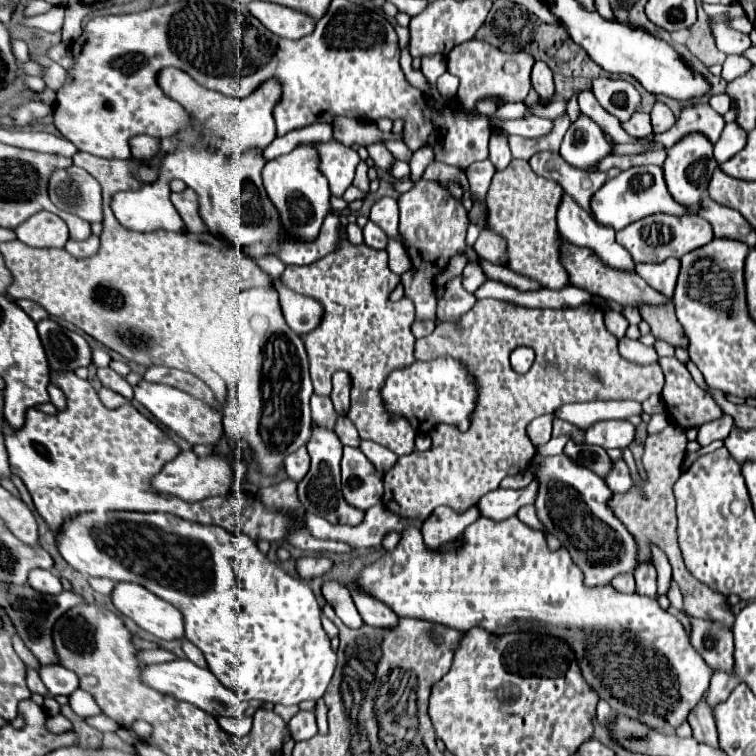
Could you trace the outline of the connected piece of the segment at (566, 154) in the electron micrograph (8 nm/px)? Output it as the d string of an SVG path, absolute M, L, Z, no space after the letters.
M579 115L577 121L569 125L561 143L561 157L579 169L593 171L595 163L609 153L609 143L603 131L587 115Z

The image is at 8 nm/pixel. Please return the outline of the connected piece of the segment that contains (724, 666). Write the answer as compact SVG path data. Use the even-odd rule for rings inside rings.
M691 619L691 645L711 669L733 673L735 659L731 629L711 621Z

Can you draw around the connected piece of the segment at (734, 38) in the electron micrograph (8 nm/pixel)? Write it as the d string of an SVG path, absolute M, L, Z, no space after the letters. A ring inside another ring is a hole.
M713 17L711 25L713 25L713 37L715 37L719 51L723 51L727 55L731 55L731 53L741 55L741 51L747 51L751 47L749 35L729 29L725 17Z

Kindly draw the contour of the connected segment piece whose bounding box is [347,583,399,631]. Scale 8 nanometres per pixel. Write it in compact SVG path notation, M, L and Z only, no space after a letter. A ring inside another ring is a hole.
M349 583L347 585L351 595L353 595L353 601L355 601L355 607L359 609L363 621L371 627L377 627L377 629L395 629L397 623L399 623L399 617L385 605L385 603L379 603L377 599L365 595L363 591L359 591L355 587L355 583Z

